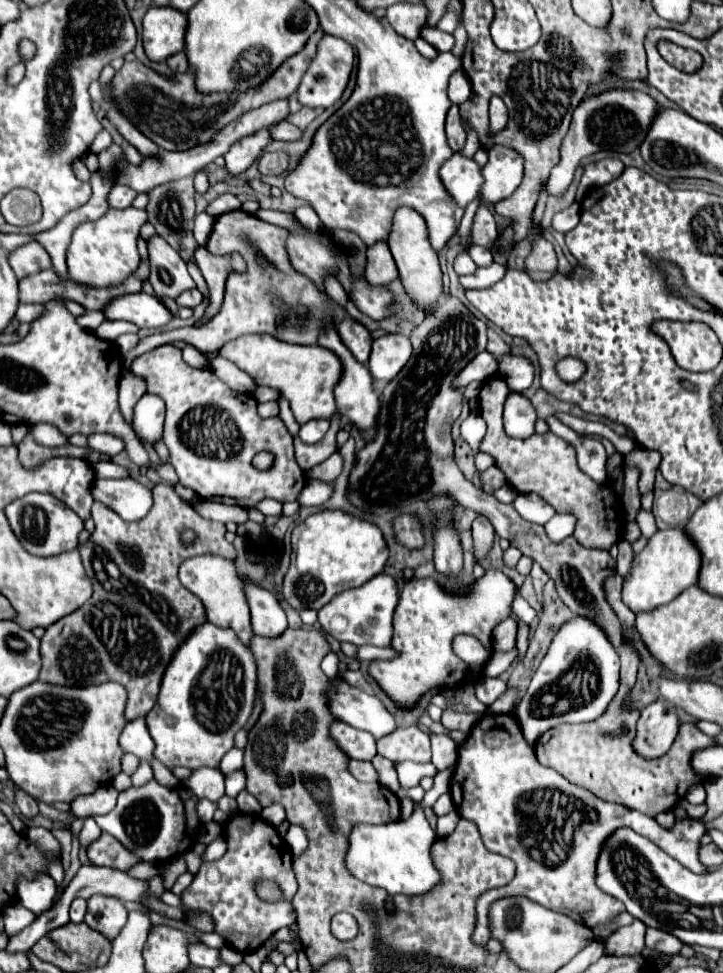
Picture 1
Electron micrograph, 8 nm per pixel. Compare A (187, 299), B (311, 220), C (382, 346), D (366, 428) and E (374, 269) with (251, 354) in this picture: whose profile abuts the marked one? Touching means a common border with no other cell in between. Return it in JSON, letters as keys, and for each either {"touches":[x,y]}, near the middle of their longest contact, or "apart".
{"A":"apart","B":"apart","C":"apart","D":{"touches":[340,374]},"E":"apart"}

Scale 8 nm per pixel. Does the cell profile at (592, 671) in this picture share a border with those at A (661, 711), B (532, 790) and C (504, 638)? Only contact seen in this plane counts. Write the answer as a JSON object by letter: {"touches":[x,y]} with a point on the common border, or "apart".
{"A":"apart","B":{"touches":[522,732]},"C":"apart"}

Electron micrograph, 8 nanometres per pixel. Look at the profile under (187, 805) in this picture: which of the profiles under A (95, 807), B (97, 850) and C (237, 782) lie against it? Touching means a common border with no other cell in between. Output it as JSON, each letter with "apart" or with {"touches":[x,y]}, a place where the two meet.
{"A":{"touches":[111,809]},"B":{"touches":[123,844]},"C":"apart"}

